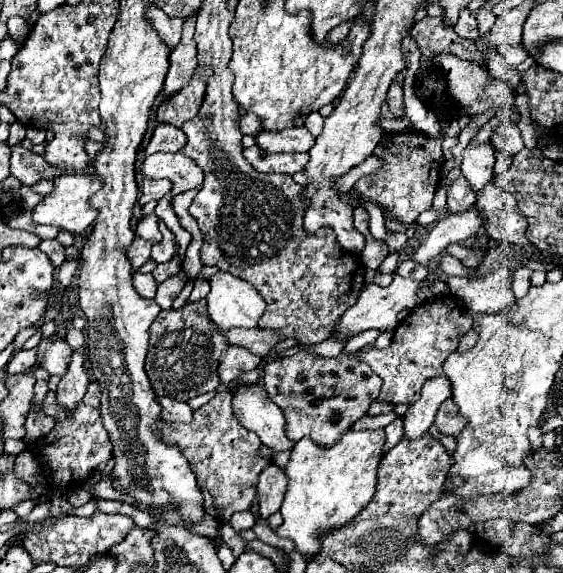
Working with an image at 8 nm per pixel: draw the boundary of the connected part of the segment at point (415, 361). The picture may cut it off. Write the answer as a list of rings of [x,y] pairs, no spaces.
[[[453,296],[435,298],[417,306],[393,332],[393,342],[385,350],[359,350],[359,358],[383,380],[379,402],[413,404],[419,398],[421,386],[433,376],[443,376],[443,362],[457,350],[463,334],[473,326],[473,320],[463,314],[463,306]]]

